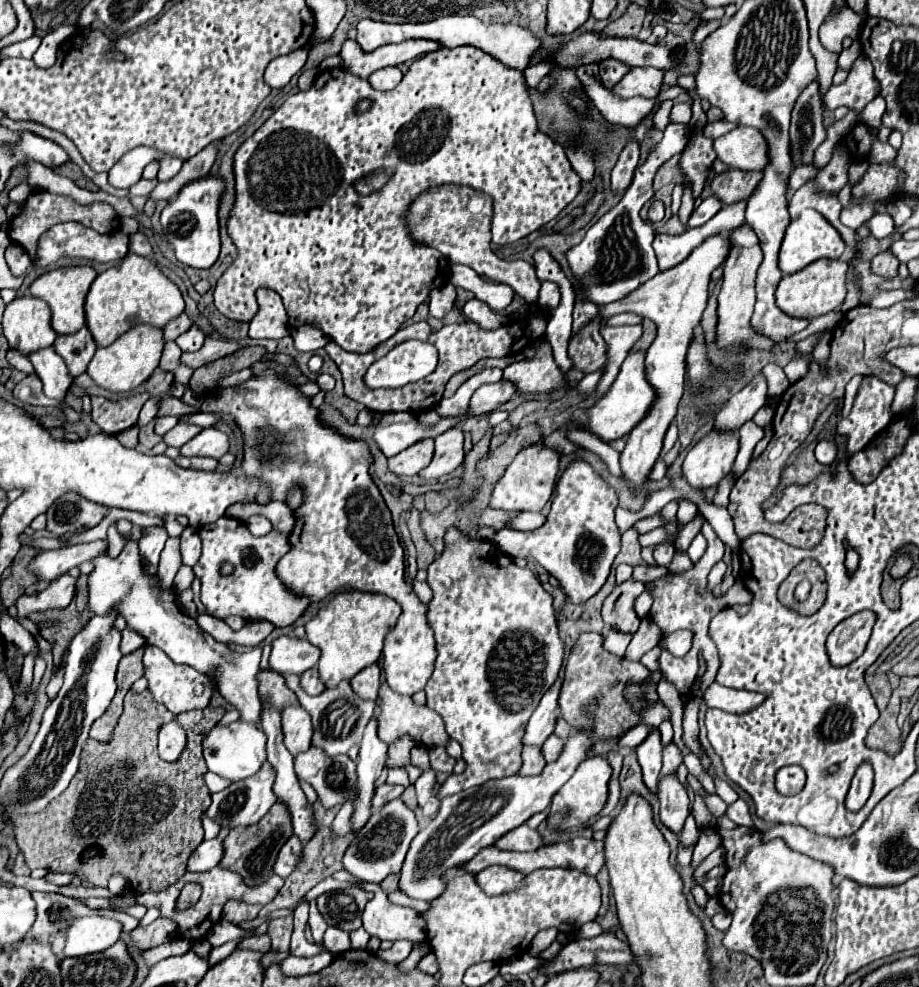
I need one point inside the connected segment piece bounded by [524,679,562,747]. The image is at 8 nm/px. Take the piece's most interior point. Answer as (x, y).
(541, 725)

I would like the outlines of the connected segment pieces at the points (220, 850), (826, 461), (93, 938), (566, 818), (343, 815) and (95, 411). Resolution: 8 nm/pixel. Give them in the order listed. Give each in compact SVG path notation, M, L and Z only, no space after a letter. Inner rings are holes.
M214 837L210 841L202 841L196 851L190 855L188 861L188 871L208 871L212 867L216 867L224 857L224 843L220 837Z
M820 441L816 445L816 459L822 463L822 465L832 465L836 461L836 445L834 441Z
M98 915L80 917L68 929L64 957L82 957L108 949L120 939L122 923Z
M606 757L584 759L578 765L576 773L552 797L550 821L554 823L554 827L560 829L560 831L566 831L566 829L572 829L572 827L588 821L594 815L598 815L602 811L602 807L606 805L606 799L608 799L608 781L610 781L610 777L612 777L612 767L608 765Z
M347 799L341 806L338 817L334 819L334 831L336 833L342 833L342 835L348 835L350 833L351 817L354 812L353 802Z
M138 393L116 401L110 401L104 397L92 397L92 421L104 433L110 433L110 435L126 431L138 423L138 413L148 397L150 393Z

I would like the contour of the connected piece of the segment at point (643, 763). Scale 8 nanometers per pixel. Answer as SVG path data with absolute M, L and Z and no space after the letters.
M658 729L652 731L642 745L636 747L636 753L638 753L638 763L642 767L644 785L654 795L658 795L658 777L662 769L662 743L660 743Z

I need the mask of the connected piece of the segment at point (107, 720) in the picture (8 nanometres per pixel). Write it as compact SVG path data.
M113 700L106 711L91 726L89 737L100 742L107 742L112 737L112 732L122 714L122 701Z

